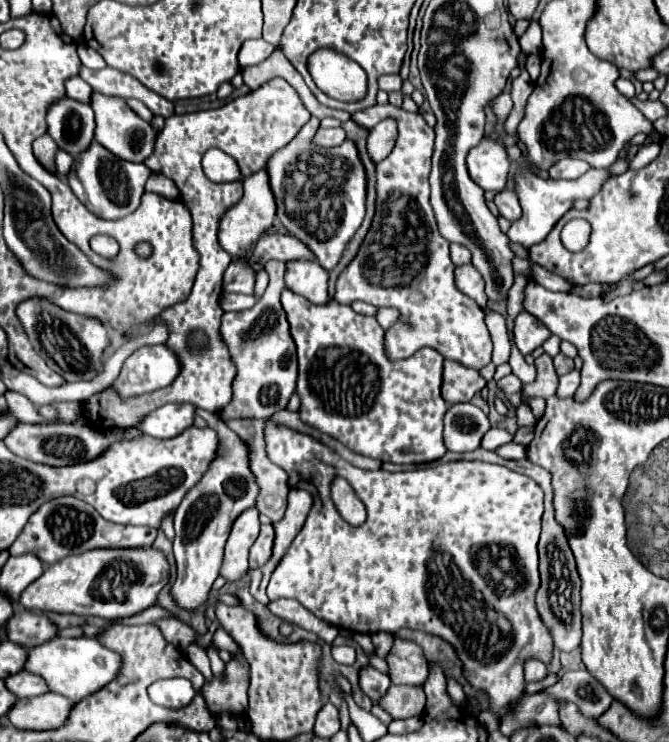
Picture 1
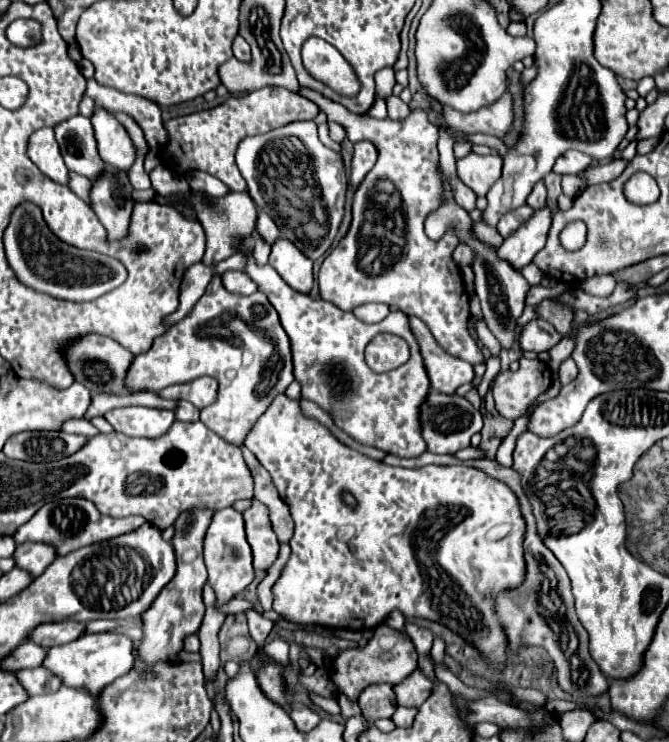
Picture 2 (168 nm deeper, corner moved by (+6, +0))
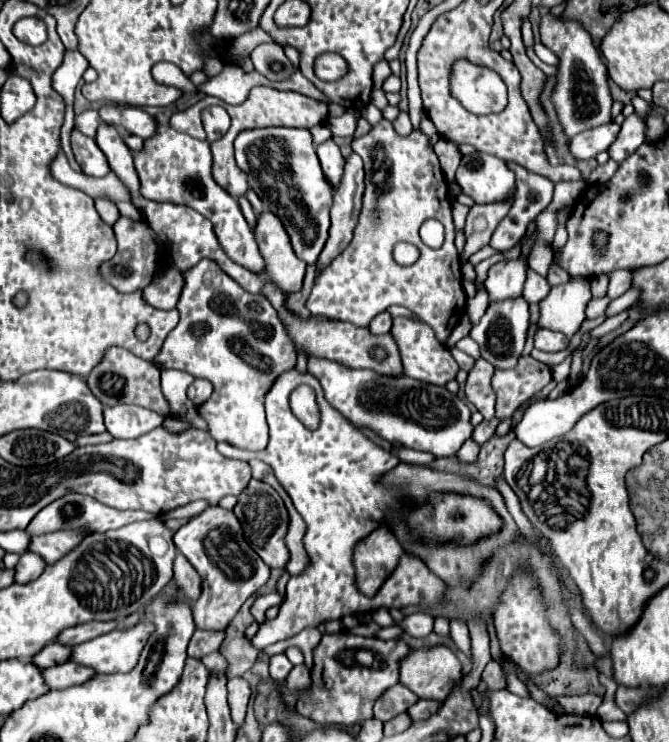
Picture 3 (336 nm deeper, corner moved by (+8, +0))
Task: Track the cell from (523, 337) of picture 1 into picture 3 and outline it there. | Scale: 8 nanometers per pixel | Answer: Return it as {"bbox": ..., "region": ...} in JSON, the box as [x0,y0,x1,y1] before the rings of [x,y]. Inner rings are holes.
{"bbox":[533,329,569,351],"region":[[[537,329],[533,339],[533,347],[539,351],[561,351],[567,345],[569,345],[569,339],[565,335],[549,331],[549,329]]]}

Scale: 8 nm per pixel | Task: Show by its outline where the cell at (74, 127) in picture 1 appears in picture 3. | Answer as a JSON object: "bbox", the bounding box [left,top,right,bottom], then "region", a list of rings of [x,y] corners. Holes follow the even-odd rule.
{"bbox":[71,131,111,177],"region":[[[71,131],[71,151],[75,155],[75,161],[79,163],[81,171],[89,177],[105,177],[111,169],[107,165],[107,159],[95,139],[81,135],[79,131]]]}

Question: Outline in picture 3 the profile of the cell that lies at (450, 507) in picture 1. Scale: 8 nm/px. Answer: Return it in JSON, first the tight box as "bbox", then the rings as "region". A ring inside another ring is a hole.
{"bbox":[217,369,503,649],"region":[[[297,369],[283,373],[265,397],[265,413],[269,423],[269,445],[263,451],[241,451],[229,443],[217,443],[217,449],[229,459],[261,459],[273,469],[277,481],[287,491],[307,525],[303,547],[307,551],[309,565],[301,575],[293,575],[289,579],[279,615],[259,625],[257,635],[251,639],[257,649],[265,649],[281,639],[293,637],[305,627],[317,627],[319,623],[335,621],[345,615],[365,615],[381,607],[405,609],[417,605],[443,605],[445,581],[437,577],[413,551],[403,551],[395,571],[387,577],[387,583],[381,585],[375,597],[367,597],[357,589],[353,565],[355,545],[379,527],[393,531],[393,519],[401,519],[407,525],[413,543],[435,541],[443,545],[473,545],[503,527],[503,519],[487,499],[451,493],[437,495],[437,491],[431,491],[417,505],[411,503],[409,495],[401,493],[395,485],[383,483],[383,475],[397,467],[397,457],[371,443],[361,431],[353,429],[349,421],[325,401],[321,385],[309,373],[301,375]],[[299,385],[309,385],[319,403],[319,427],[313,431],[299,423],[289,407],[289,395]]]}

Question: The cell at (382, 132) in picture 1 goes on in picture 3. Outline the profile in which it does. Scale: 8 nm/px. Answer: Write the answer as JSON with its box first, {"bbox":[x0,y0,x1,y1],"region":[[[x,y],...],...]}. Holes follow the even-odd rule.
{"bbox":[317,153,363,269],"region":[[[351,153],[345,165],[345,173],[333,197],[331,207],[331,229],[329,239],[319,255],[317,269],[325,267],[333,257],[337,257],[351,241],[353,229],[357,225],[357,215],[361,211],[361,197],[363,197],[363,163],[357,153]]]}

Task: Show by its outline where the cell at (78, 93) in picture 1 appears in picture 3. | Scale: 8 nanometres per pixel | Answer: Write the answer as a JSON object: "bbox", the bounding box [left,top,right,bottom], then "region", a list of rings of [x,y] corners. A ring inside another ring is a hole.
{"bbox":[75,109,101,137],"region":[[[87,109],[87,111],[83,111],[81,115],[75,115],[75,125],[77,125],[77,129],[79,129],[81,133],[89,135],[89,137],[95,135],[99,123],[101,123],[101,119],[99,119],[99,115],[97,115],[95,109]]]}

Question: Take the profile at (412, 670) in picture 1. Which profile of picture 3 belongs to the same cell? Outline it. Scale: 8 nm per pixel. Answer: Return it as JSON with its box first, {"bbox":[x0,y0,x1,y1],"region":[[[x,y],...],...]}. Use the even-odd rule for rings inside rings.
{"bbox":[297,633,409,725],"region":[[[347,633],[323,635],[315,647],[315,665],[311,669],[313,687],[309,693],[301,695],[297,711],[321,725],[353,725],[363,719],[373,717],[375,699],[395,683],[399,683],[399,663],[409,653],[409,645],[403,639],[381,641],[375,637],[357,637]],[[355,651],[371,651],[373,661],[361,665],[355,659]]]}

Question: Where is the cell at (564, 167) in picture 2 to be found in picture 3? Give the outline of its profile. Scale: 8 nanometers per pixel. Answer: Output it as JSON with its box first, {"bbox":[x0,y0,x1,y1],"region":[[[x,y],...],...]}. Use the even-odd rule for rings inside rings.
{"bbox":[569,123,621,161],"region":[[[609,123],[597,129],[589,129],[579,133],[577,137],[573,137],[569,141],[569,151],[575,159],[579,161],[587,161],[597,157],[601,151],[607,151],[611,147],[611,143],[615,141],[615,135],[621,127],[617,123]]]}

